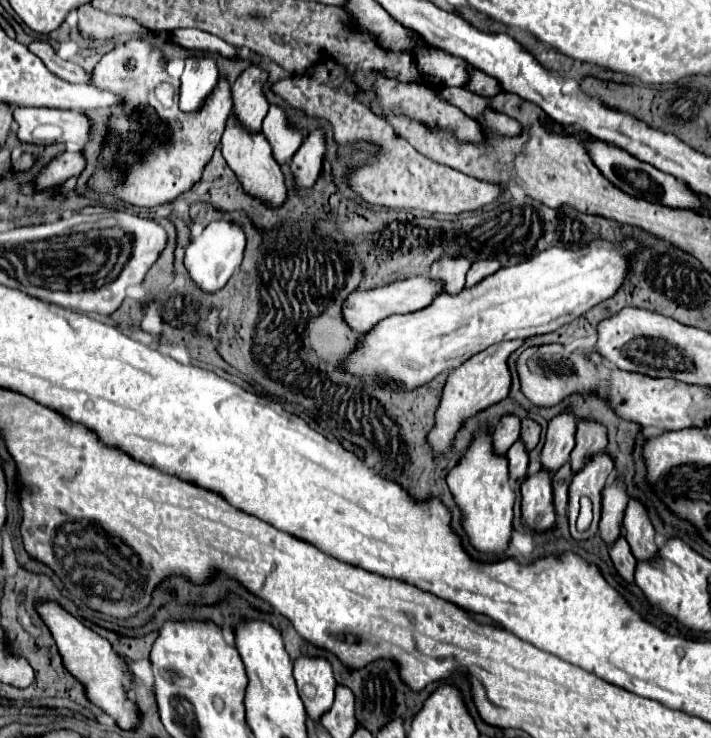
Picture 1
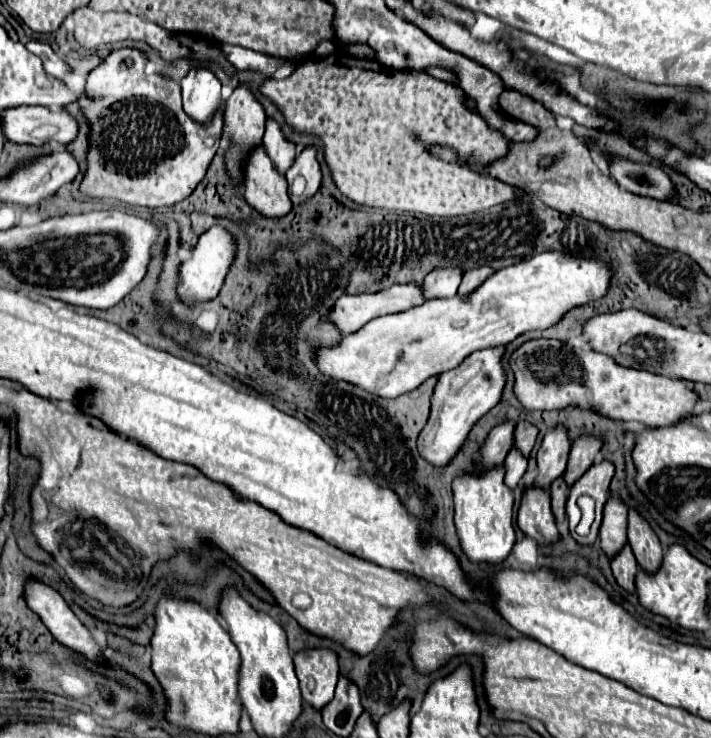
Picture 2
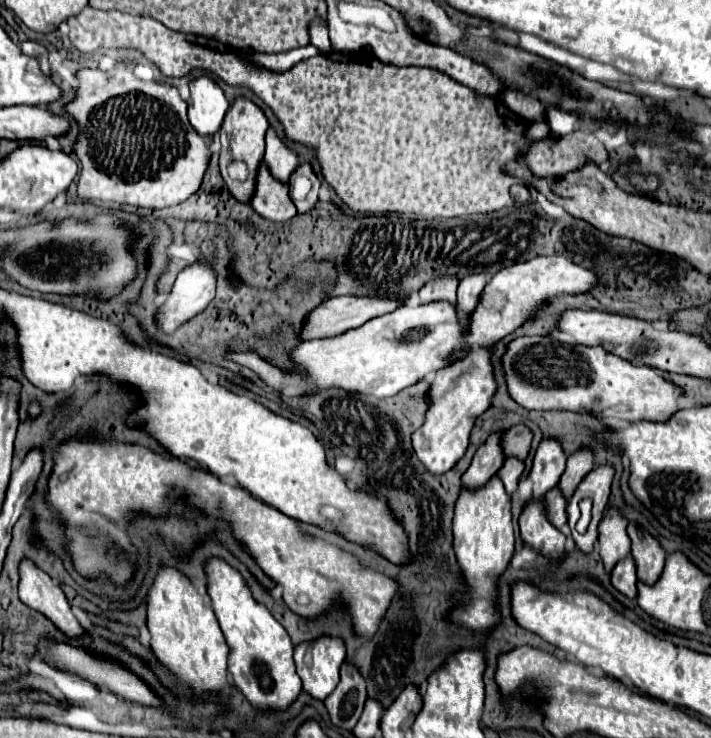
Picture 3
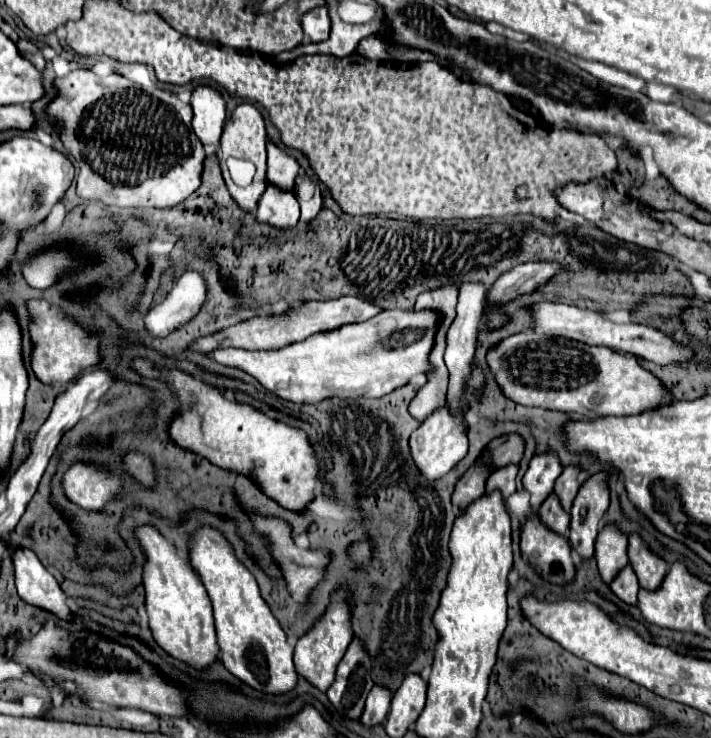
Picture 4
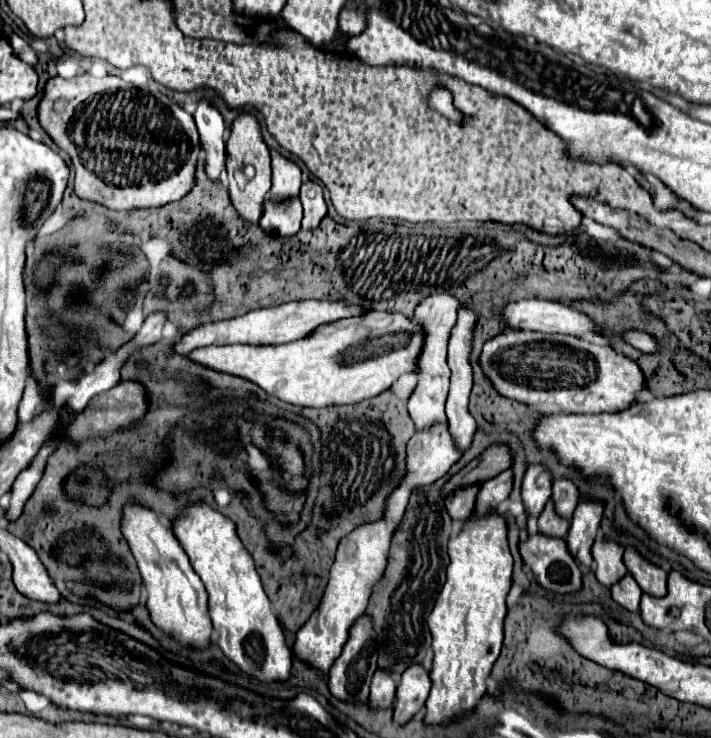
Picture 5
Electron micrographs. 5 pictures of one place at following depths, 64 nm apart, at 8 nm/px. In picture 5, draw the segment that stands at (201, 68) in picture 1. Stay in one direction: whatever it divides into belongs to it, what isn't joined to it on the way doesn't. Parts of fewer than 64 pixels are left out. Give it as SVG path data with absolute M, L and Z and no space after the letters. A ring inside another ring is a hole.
M198 102L194 122L200 132L200 144L206 152L206 174L210 180L222 180L226 174L226 144L224 120L208 102Z

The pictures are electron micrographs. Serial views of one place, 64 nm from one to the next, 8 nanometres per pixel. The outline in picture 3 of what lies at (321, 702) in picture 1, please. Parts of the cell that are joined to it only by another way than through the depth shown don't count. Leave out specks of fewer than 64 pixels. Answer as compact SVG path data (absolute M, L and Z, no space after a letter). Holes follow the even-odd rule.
M320 636L310 642L300 642L294 650L294 662L302 688L318 700L324 700L338 684L338 670L346 658L342 638Z

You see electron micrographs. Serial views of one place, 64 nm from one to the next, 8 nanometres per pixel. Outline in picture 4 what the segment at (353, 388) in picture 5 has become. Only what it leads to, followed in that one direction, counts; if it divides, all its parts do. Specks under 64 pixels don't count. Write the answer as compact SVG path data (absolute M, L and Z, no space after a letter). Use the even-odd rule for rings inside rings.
M384 310L366 322L344 324L322 334L312 334L302 342L278 350L218 348L206 356L218 364L250 374L268 392L288 402L318 404L330 398L380 398L404 386L412 376L428 372L428 354L438 318L440 314L430 310Z

